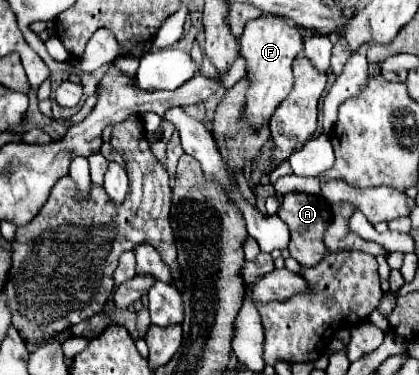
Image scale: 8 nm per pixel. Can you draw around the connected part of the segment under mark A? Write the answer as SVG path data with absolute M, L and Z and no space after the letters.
M285 194L281 198L277 216L283 218L289 226L291 258L295 258L301 266L315 266L327 254L327 248L323 244L323 234L325 234L325 228L331 224L331 218L333 218L329 202L319 194Z

